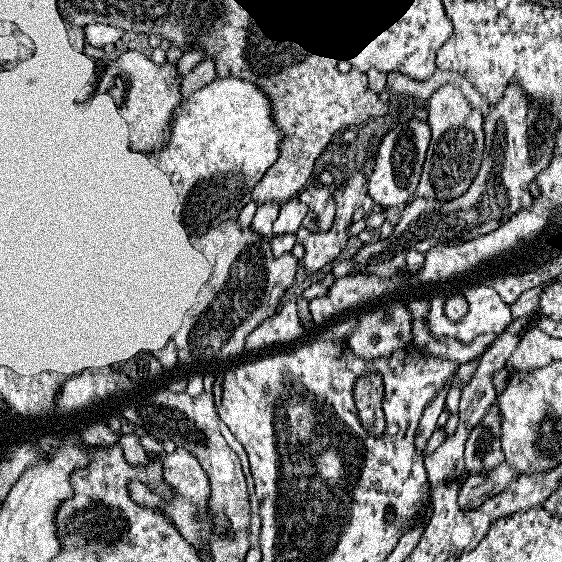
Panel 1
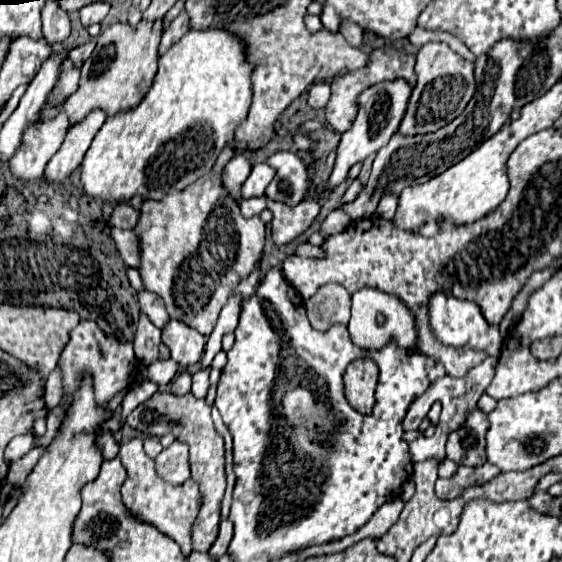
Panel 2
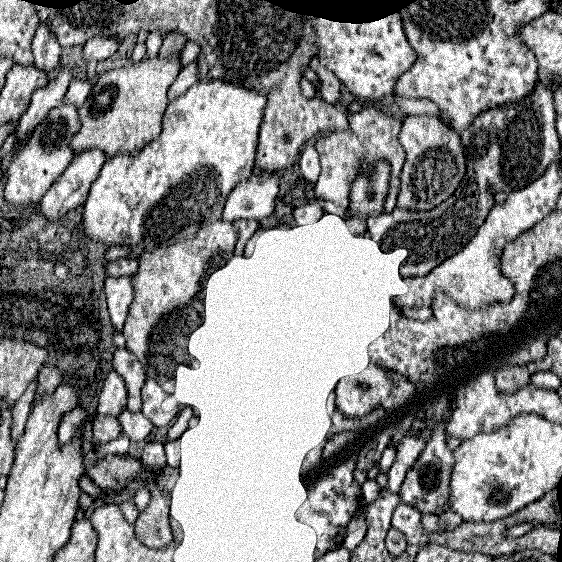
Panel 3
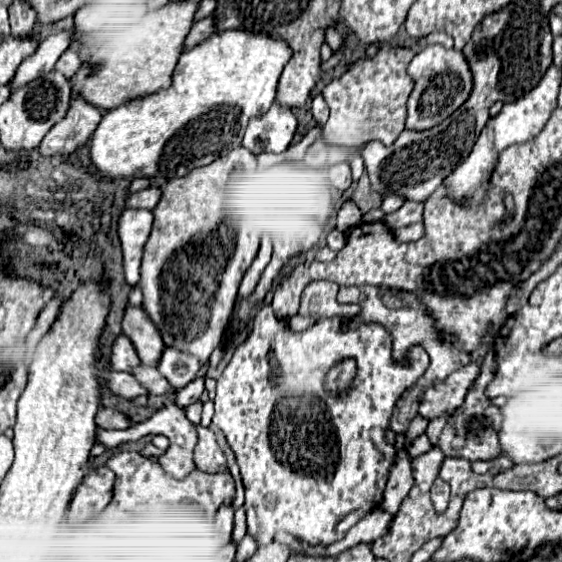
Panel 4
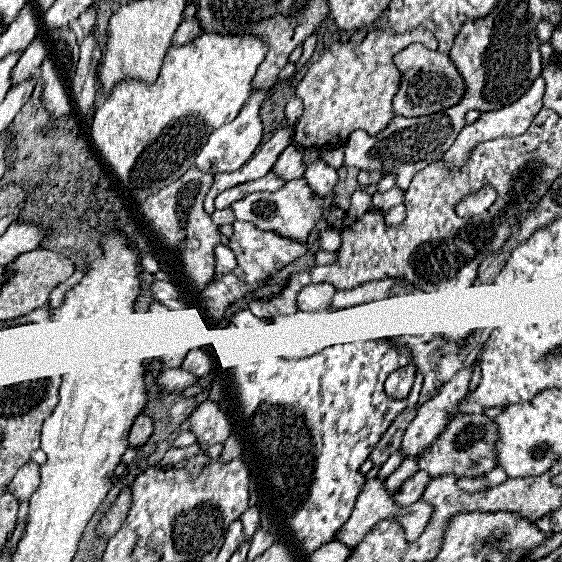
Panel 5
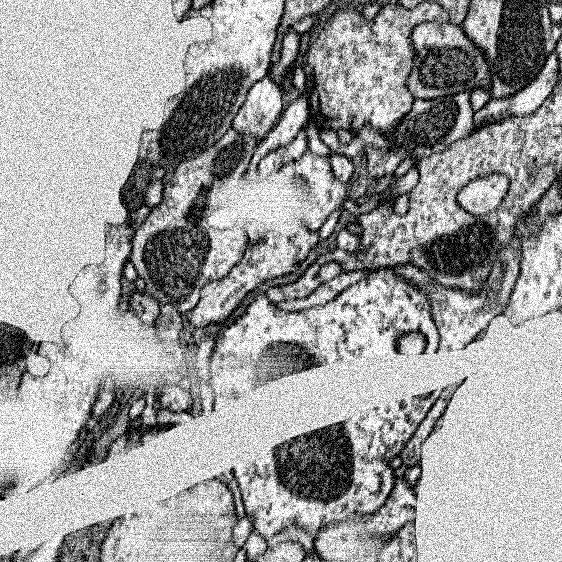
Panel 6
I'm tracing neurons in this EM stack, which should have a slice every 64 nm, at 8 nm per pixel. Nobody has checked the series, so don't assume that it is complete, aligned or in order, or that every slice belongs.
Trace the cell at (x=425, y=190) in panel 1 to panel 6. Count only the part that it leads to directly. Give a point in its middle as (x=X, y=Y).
(x=447, y=63)

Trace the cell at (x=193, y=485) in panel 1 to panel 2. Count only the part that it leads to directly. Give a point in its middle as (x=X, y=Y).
(x=174, y=464)

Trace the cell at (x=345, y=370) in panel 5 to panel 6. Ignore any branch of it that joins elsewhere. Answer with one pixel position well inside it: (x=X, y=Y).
(x=314, y=443)

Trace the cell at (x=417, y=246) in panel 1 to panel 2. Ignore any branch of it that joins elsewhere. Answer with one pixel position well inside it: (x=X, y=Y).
(x=512, y=76)

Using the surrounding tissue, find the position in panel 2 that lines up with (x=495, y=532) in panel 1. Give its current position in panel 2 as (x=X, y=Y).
(x=474, y=520)

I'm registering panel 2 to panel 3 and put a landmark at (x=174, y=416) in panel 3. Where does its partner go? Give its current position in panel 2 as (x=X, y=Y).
(x=201, y=355)

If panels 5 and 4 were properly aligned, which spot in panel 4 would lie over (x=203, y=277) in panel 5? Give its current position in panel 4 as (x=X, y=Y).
(x=243, y=275)

